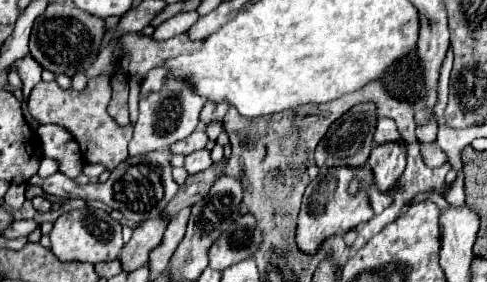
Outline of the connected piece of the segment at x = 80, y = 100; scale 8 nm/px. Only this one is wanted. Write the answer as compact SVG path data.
M100 74L88 80L88 86L82 92L74 92L72 88L62 90L56 82L38 82L28 98L28 108L32 118L38 124L56 124L72 134L78 142L82 158L90 164L104 164L108 170L114 170L124 158L128 158L128 142L132 138L132 126L120 128L106 112L110 102L110 76Z

